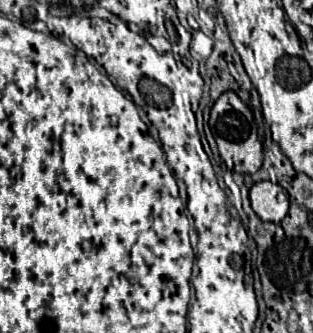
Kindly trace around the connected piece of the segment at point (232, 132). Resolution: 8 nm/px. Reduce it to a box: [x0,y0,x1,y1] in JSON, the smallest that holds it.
[212,92,262,174]

